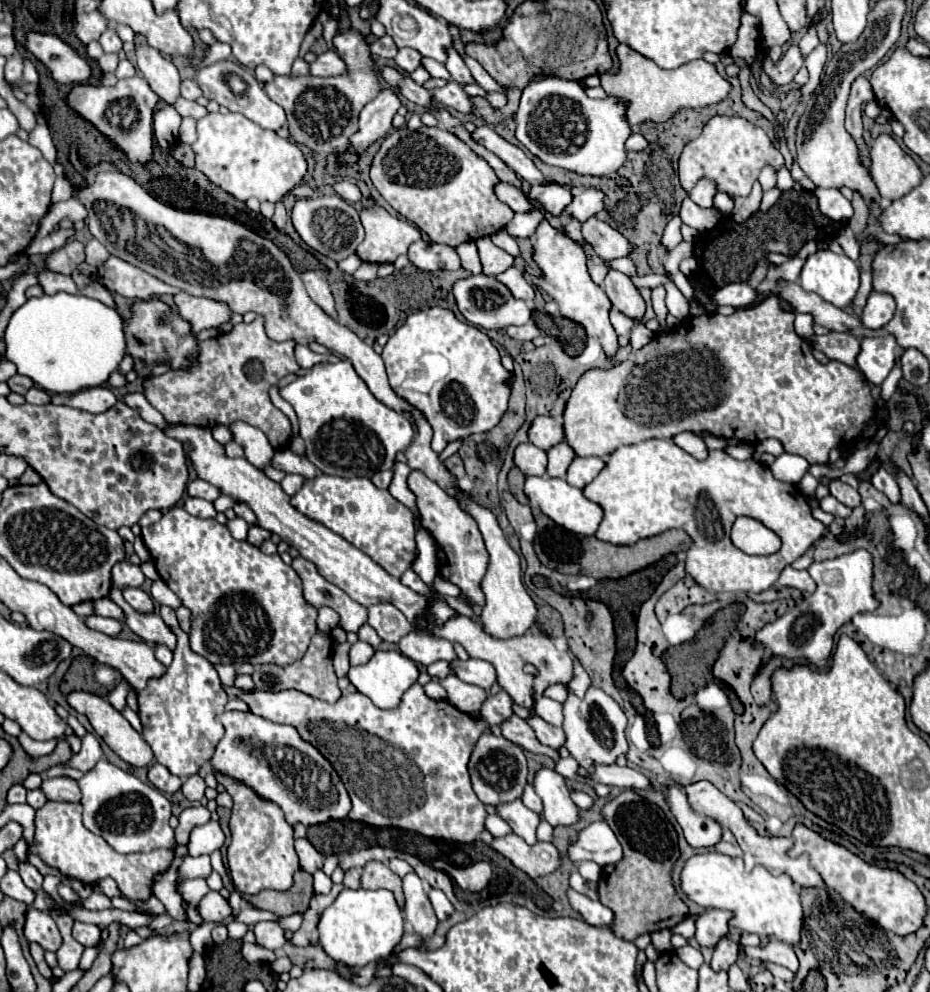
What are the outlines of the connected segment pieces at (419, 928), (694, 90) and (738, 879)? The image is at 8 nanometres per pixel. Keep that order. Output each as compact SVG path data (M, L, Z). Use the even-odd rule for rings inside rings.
M409 873L403 877L403 893L405 893L405 921L411 923L413 931L421 937L431 937L437 927L437 917L429 895L423 887L423 881L417 873Z
M627 45L617 47L617 55L621 61L619 73L607 73L601 75L601 87L611 97L621 97L629 101L627 119L633 125L653 121L653 123L665 123L671 119L679 109L701 109L715 103L721 103L727 99L731 91L731 83L715 69L713 63L707 63L705 59L691 61L679 69L661 69L651 59L643 57L641 53L633 51Z
M709 851L687 859L681 871L681 891L705 909L715 907L731 911L731 927L757 935L775 935L791 945L799 943L803 909L799 891L789 875L771 875L763 865L755 865L749 873L741 857L727 857L717 851Z

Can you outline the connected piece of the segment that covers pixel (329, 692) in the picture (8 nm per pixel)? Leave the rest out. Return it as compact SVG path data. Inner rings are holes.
M317 631L311 639L311 645L303 659L291 663L291 665L257 665L255 673L251 675L253 683L259 691L285 691L285 689L297 689L301 693L307 693L311 697L317 697L327 703L335 703L341 697L341 689L337 685L337 675L333 669L333 641L331 635Z

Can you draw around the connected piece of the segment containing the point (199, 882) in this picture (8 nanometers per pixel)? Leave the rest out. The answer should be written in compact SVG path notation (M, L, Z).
M187 879L185 883L179 885L179 891L183 895L183 901L189 903L189 919L199 927L203 923L203 919L197 913L197 903L201 901L201 897L209 891L207 881L205 879Z

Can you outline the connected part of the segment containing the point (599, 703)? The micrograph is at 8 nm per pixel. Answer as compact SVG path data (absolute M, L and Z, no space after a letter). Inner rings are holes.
M591 685L583 699L579 699L575 693L569 693L567 701L563 703L563 713L565 713L563 731L567 735L565 747L577 759L579 765L593 769L593 763L615 763L619 755L627 753L629 749L625 739L627 717L621 711L621 707L599 687Z

